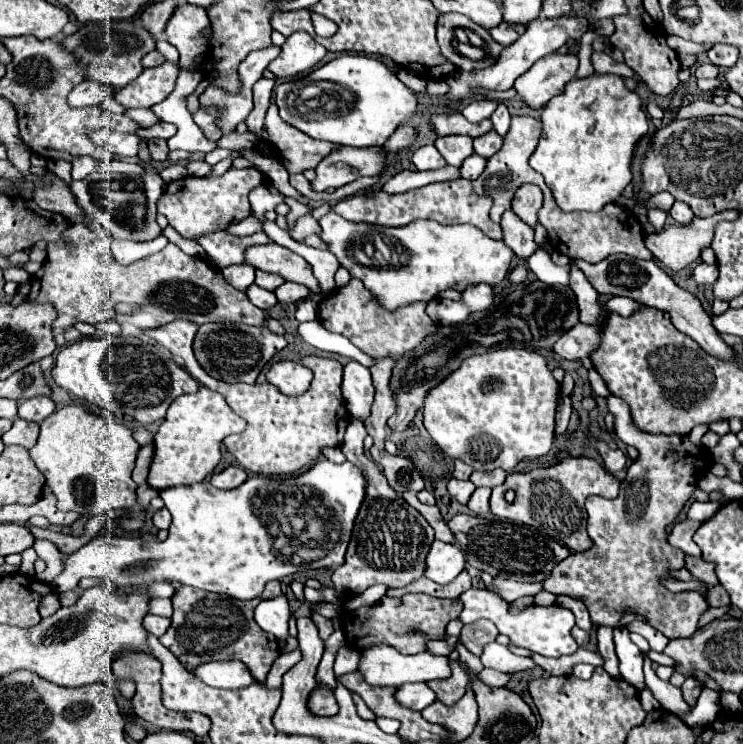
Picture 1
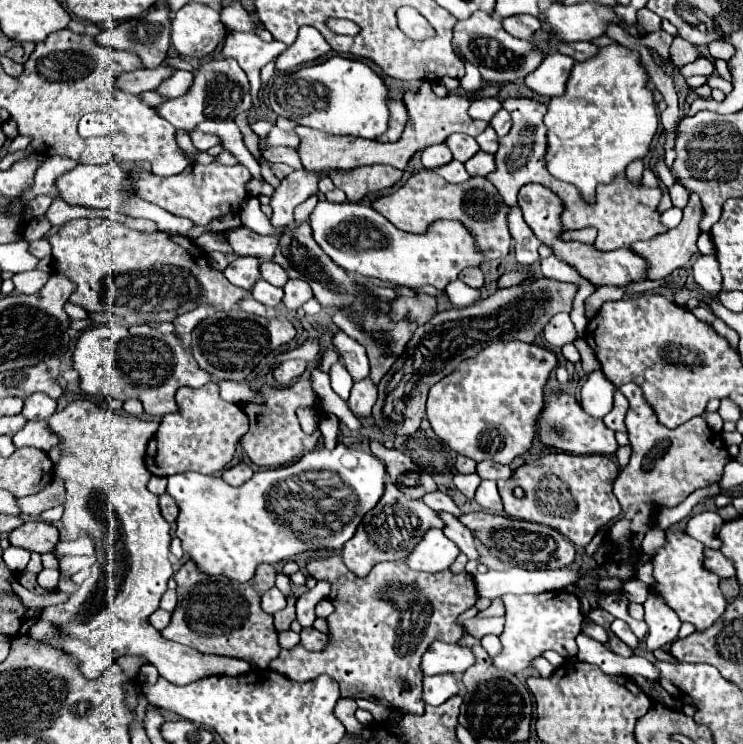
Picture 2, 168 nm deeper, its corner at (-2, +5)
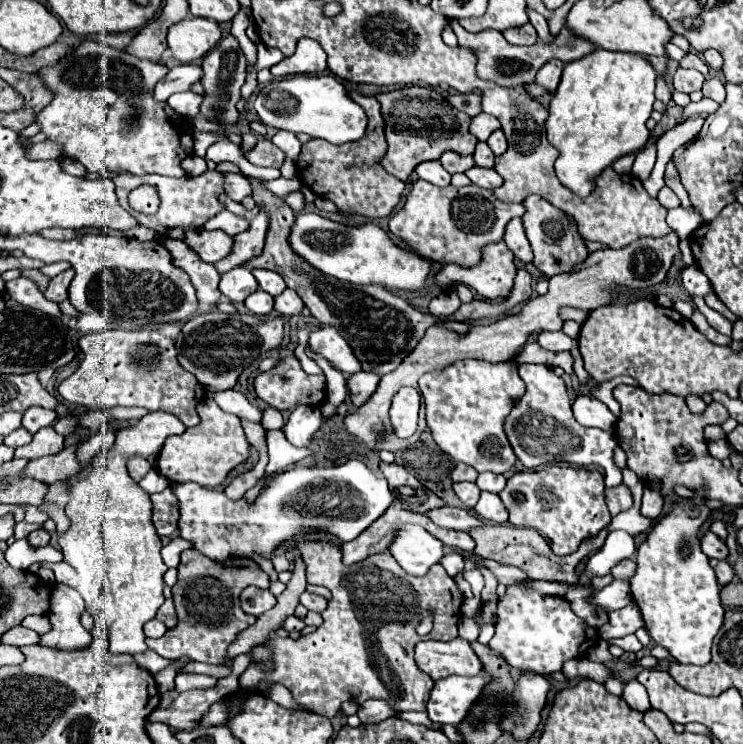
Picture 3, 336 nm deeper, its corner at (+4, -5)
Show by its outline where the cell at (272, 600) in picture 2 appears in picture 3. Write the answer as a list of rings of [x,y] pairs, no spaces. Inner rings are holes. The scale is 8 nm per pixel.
[[[247,586],[241,592],[239,600],[241,600],[241,608],[253,616],[259,616],[275,606],[275,596],[269,590],[261,590],[255,586]]]

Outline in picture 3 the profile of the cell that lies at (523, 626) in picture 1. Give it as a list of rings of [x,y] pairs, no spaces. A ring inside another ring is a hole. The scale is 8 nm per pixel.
[[[507,586],[507,592],[497,600],[495,636],[489,646],[497,650],[511,668],[529,670],[535,674],[553,674],[563,668],[563,662],[581,658],[597,644],[597,630],[589,628],[569,606],[565,598],[529,592],[519,586]]]

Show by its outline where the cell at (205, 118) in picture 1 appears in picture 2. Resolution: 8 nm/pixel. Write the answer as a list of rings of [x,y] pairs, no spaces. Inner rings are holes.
[[[217,58],[199,66],[193,86],[187,90],[187,94],[165,100],[155,110],[161,118],[175,124],[175,128],[191,130],[195,128],[195,124],[203,120],[235,120],[237,114],[247,112],[249,108],[251,108],[251,96],[249,96],[249,80],[245,72],[239,68],[235,60]]]

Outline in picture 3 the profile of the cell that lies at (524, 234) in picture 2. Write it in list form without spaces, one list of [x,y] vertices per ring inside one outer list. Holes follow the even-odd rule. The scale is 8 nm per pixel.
[[[513,218],[509,224],[507,224],[507,230],[505,230],[505,244],[509,246],[509,250],[523,262],[523,264],[529,264],[533,260],[533,252],[531,252],[531,246],[529,246],[529,240],[525,236],[525,228],[523,228],[523,220],[521,218]]]

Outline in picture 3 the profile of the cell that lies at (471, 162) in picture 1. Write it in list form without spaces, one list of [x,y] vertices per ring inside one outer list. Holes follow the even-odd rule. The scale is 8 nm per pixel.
[[[473,166],[471,170],[467,170],[465,172],[467,174],[467,178],[473,182],[473,184],[477,184],[477,186],[481,186],[481,188],[497,188],[497,186],[501,186],[503,184],[503,178],[495,172],[495,170],[487,170],[487,168],[479,168],[479,166]]]

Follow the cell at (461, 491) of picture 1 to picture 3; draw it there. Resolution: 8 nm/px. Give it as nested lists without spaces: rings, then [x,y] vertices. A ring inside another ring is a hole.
[[[459,482],[459,484],[453,484],[453,490],[455,494],[461,498],[461,502],[467,506],[467,508],[473,508],[479,500],[479,494],[481,490],[473,484],[473,482]]]

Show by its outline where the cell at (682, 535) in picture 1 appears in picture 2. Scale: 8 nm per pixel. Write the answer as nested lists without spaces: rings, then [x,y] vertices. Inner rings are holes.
[[[701,512],[687,520],[685,532],[699,540],[705,548],[719,548],[719,524],[723,524],[723,518],[717,512]]]

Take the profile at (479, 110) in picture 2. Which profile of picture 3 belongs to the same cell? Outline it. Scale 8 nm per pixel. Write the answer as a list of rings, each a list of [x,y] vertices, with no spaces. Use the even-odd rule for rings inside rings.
[[[481,112],[479,116],[475,116],[475,118],[471,120],[469,130],[471,130],[473,136],[477,136],[481,142],[485,142],[485,140],[491,136],[491,132],[499,130],[499,120],[493,118],[493,116],[489,116],[489,114],[483,114],[483,112]]]

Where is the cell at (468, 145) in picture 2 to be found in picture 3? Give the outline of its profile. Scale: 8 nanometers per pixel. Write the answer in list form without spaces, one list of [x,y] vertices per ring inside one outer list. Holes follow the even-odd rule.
[[[445,152],[445,154],[441,156],[441,164],[443,164],[443,168],[445,168],[449,174],[467,172],[469,168],[475,166],[473,156],[459,156],[459,154],[453,154],[453,152]]]

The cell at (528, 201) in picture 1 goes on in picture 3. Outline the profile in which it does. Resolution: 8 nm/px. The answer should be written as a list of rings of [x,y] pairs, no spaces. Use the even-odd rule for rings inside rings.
[[[529,196],[525,202],[525,216],[523,216],[523,224],[525,224],[525,232],[527,238],[531,242],[533,248],[533,264],[545,274],[545,276],[555,276],[555,274],[563,274],[573,270],[573,266],[577,266],[577,262],[583,262],[585,256],[589,254],[585,240],[581,238],[577,224],[573,222],[573,218],[567,218],[565,212],[561,212],[559,208],[553,208],[545,198],[541,196]]]

